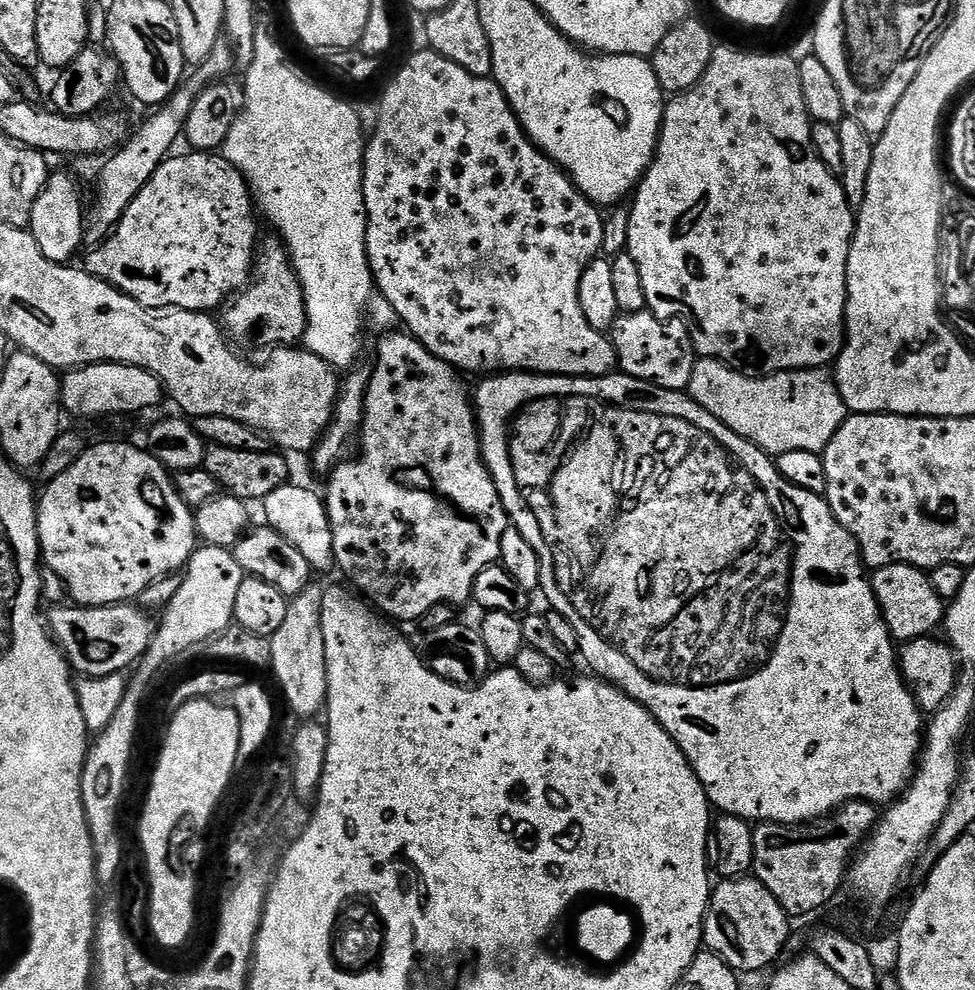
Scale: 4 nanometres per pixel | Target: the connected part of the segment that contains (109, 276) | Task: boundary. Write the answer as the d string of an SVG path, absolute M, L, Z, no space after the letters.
M195 150L189 151L187 154L189 156L173 155L165 160L162 166L158 166L154 178L150 178L150 182L146 182L146 186L142 186L142 190L134 198L134 202L130 202L130 206L122 214L122 218L117 222L108 239L89 254L86 268L92 275L106 281L107 284L114 285L119 292L125 292L130 298L134 298L139 304L147 308L162 308L165 310L185 308L191 312L208 312L213 310L212 308L218 307L223 302L224 296L230 295L229 297L231 297L233 294L239 293L248 283L252 275L252 266L258 247L258 235L256 236L256 216L258 217L258 212L254 207L254 197L248 187L248 181L223 154L197 152Z

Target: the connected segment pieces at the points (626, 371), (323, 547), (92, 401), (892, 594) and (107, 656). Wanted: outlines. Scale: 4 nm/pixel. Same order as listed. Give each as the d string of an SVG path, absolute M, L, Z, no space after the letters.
M650 310L625 312L616 317L610 339L616 351L619 371L624 376L633 376L635 380L665 388L674 394L687 389L698 353L683 320L662 320Z
M289 482L266 497L262 502L262 508L265 518L268 519L265 520L267 527L282 534L282 538L286 538L286 542L290 542L290 546L294 546L294 550L298 550L302 558L306 558L313 573L333 571L336 562L334 534L328 517L328 505L321 493L319 496L318 493L311 492L300 484Z
M88 364L63 373L60 403L72 416L124 416L127 412L144 412L156 408L166 393L158 378L133 364Z
M891 564L885 568L877 568L871 573L872 589L876 595L876 601L880 607L882 618L888 627L888 633L891 634L893 641L907 642L917 640L919 636L927 636L935 633L935 628L941 627L942 621L946 615L946 604L938 598L934 590L929 573L927 571L915 568L909 564Z
M134 604L98 608L68 607L49 607L46 623L69 665L81 677L105 677L106 674L127 671L128 666L133 667L143 659L158 627L157 621L149 613Z

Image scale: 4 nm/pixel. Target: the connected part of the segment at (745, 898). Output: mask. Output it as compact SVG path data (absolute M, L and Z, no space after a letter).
M721 879L719 883L713 887L708 913L704 915L703 947L722 957L737 973L760 972L779 958L788 940L790 917L760 880Z

